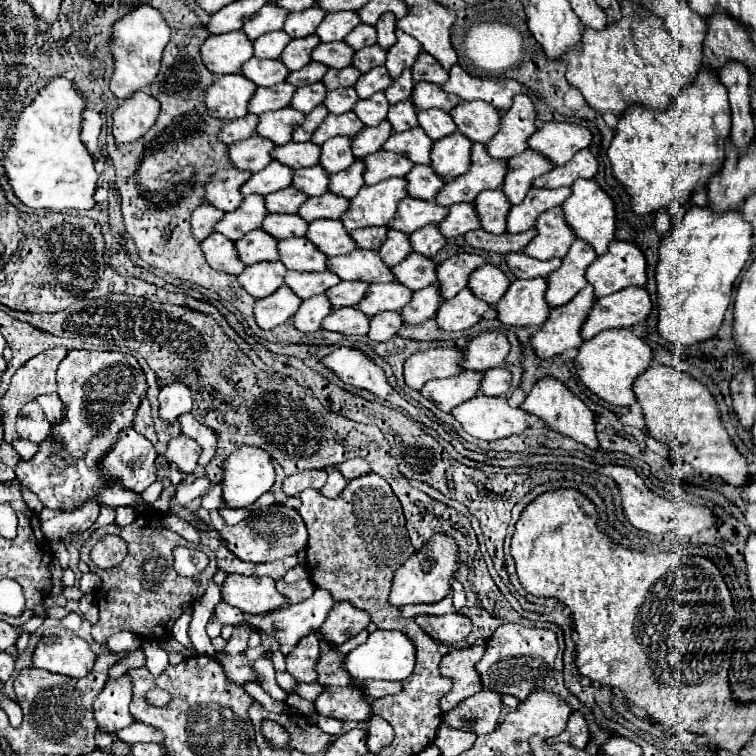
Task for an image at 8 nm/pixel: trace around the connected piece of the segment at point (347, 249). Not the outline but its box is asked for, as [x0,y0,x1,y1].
[306,219,356,257]

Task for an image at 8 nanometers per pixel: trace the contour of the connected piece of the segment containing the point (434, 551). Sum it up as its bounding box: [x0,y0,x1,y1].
[390,533,460,607]

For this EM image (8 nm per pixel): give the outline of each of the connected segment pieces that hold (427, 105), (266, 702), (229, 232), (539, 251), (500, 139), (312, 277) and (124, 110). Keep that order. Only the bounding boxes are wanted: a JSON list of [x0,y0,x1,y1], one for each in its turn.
[[412,83,460,111],[243,683,285,713],[214,195,268,241],[524,207,576,261],[486,93,536,159],[284,271,340,297],[114,91,160,143]]

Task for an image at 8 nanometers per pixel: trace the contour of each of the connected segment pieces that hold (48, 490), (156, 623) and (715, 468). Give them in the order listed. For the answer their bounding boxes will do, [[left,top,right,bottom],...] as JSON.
[[16,351,148,511],[86,511,216,643],[634,361,750,487]]

